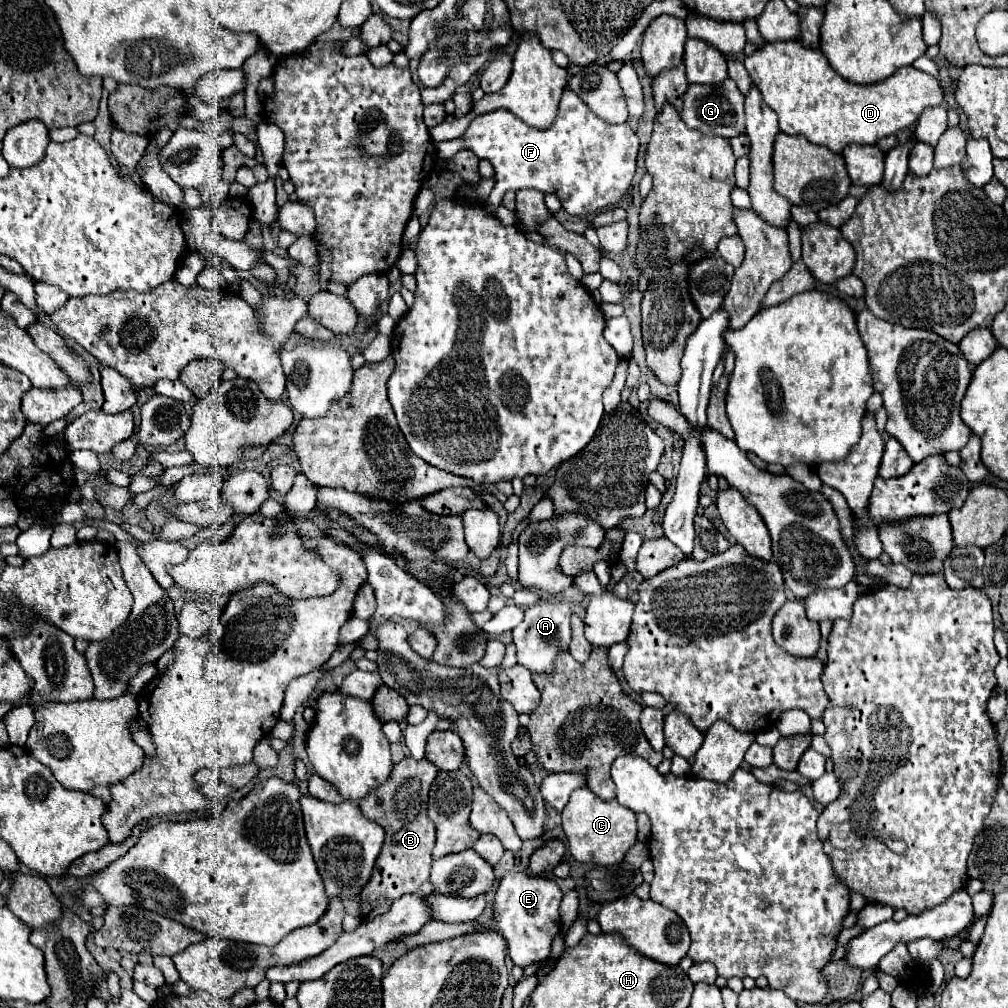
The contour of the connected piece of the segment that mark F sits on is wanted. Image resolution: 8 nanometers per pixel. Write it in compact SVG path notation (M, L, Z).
M564 90L556 122L548 130L524 126L520 118L500 108L474 118L462 138L438 142L436 148L440 158L452 158L460 148L470 148L478 158L492 162L496 183L486 200L492 212L496 212L504 192L534 188L556 194L568 214L588 216L618 204L626 194L636 170L638 144L638 136L626 122L602 122L576 94Z

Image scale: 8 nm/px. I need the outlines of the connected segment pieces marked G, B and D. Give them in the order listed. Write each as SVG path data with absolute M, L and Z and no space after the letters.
M726 78L722 84L690 84L682 100L684 108L680 116L688 128L722 138L734 138L744 134L744 96L736 88L734 80Z
M402 758L398 764L394 764L388 782L384 782L380 790L374 790L368 798L364 798L364 802L360 802L362 814L372 822L378 822L386 832L384 850L376 860L372 882L368 882L364 894L360 894L362 918L374 918L376 914L386 912L394 898L420 890L420 886L428 880L432 864L430 852L436 842L436 826L426 816L426 802L430 784L436 774L438 768L428 760L416 762L414 758Z
M794 40L770 42L744 60L764 102L778 114L784 134L802 134L814 144L842 152L848 144L876 144L904 128L914 128L926 108L940 106L944 90L938 80L914 66L900 68L880 84L850 84L838 76L820 50L798 46Z

